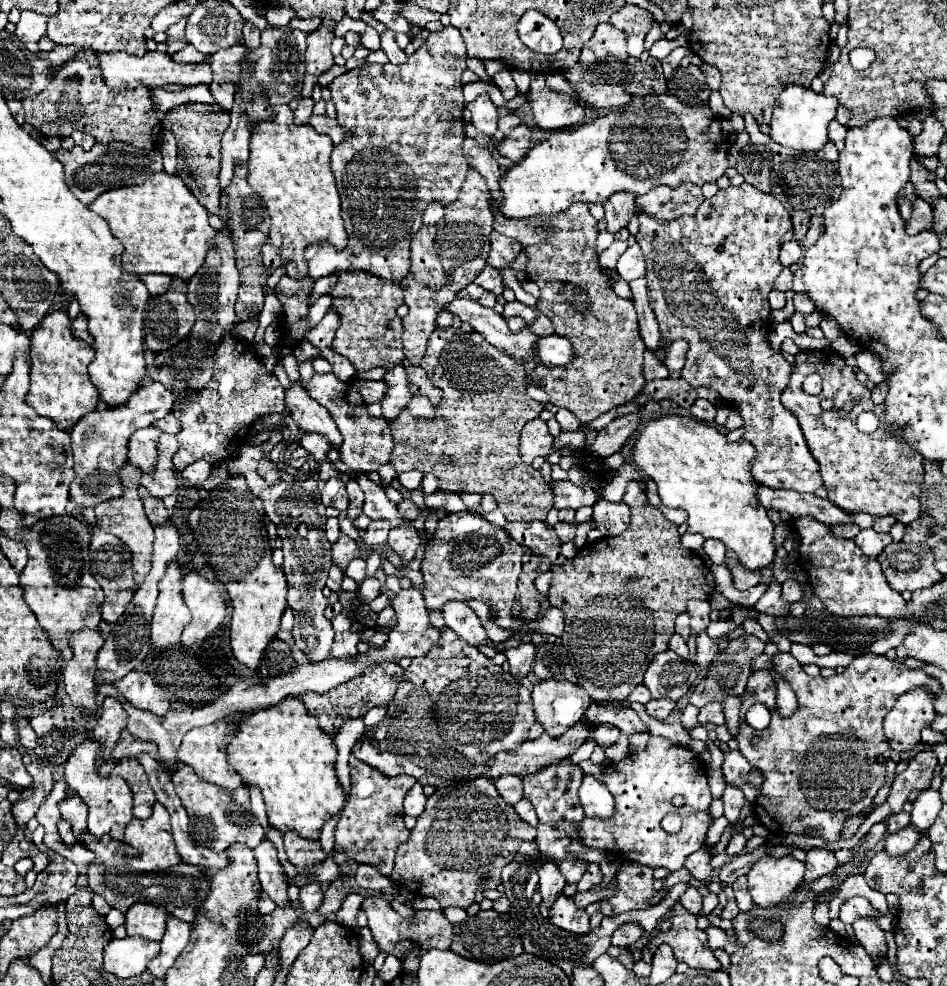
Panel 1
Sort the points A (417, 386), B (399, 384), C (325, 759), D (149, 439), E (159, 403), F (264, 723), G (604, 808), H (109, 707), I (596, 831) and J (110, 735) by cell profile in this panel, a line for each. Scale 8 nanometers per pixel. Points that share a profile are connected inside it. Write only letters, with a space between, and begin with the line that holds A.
A
B
C F
D
E
G
H J
I

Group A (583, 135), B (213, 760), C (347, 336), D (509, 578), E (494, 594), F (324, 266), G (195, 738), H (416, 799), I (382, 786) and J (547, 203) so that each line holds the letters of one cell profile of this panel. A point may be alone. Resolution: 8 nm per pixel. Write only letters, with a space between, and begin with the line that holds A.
A J
B G
C
D E
F
H
I

